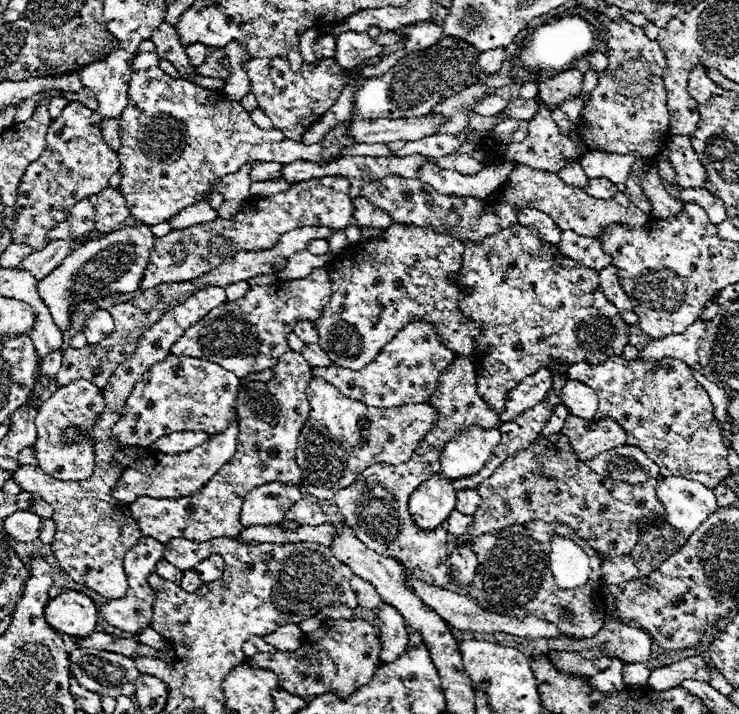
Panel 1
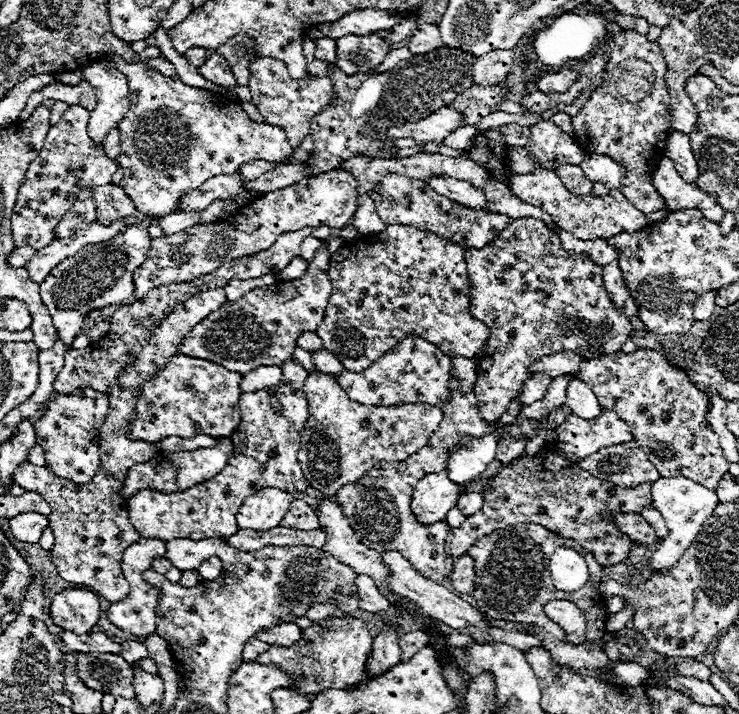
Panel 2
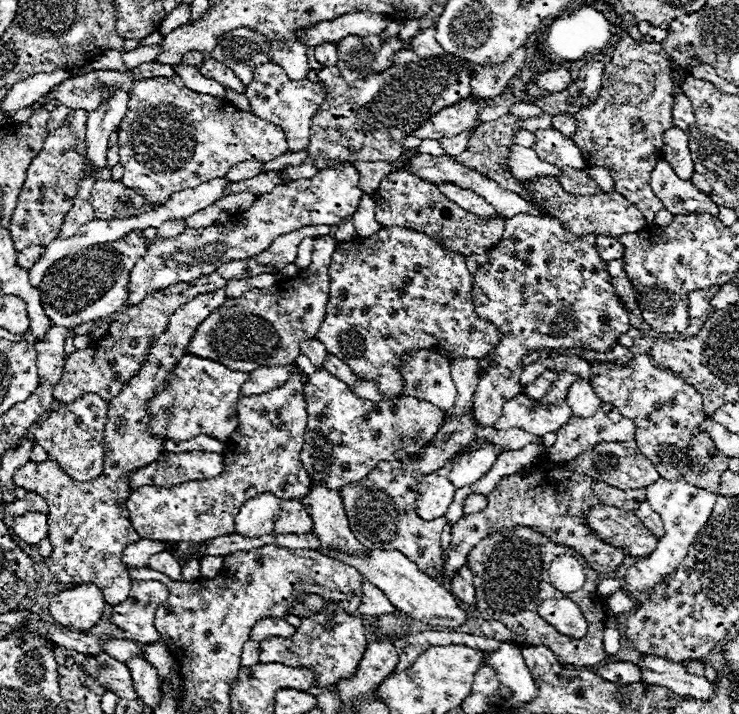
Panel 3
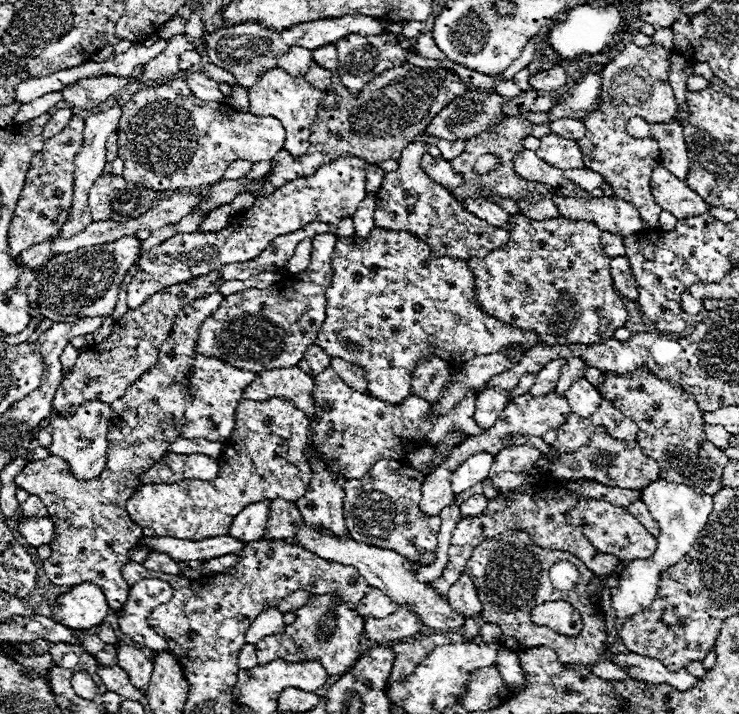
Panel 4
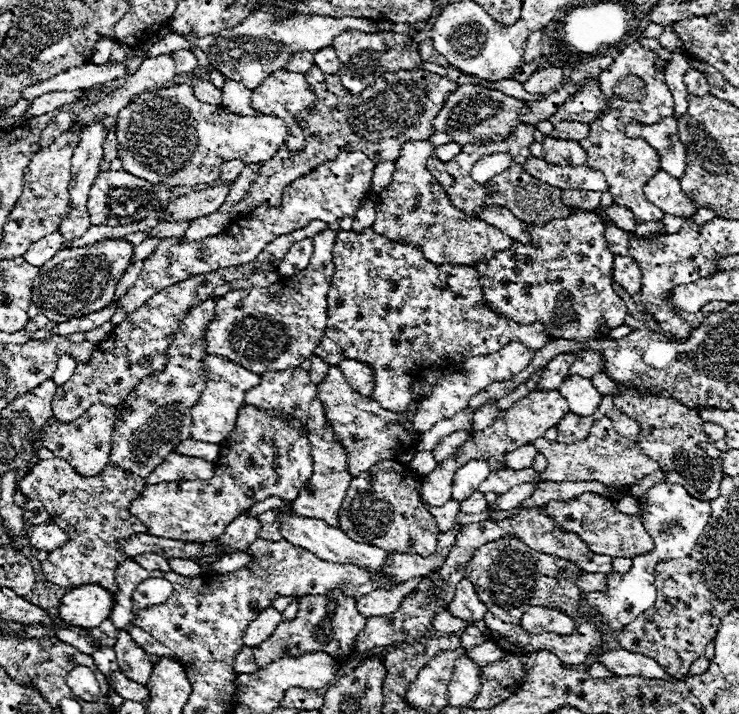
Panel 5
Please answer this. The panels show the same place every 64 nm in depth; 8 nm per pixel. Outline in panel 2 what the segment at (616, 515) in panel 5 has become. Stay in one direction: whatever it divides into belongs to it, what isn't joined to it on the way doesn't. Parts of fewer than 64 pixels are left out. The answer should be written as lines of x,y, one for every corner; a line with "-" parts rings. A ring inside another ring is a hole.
622,514
616,516
614,520
624,534
628,534
632,538
632,542
636,544
654,544
656,542
656,534
654,528
640,516
640,514

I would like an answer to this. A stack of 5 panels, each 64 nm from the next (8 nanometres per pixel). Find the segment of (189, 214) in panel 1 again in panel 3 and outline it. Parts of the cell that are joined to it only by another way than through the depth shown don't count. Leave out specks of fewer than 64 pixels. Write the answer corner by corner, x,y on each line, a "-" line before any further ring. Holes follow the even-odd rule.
168,220
158,228
158,238
174,238
182,234
186,228
186,220

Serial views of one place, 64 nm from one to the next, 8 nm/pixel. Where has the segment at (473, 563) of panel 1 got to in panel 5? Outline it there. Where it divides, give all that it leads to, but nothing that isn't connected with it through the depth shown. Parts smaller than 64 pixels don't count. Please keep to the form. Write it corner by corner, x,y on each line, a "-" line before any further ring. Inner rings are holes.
466,578
460,580
460,584
454,592
454,600
448,604
448,608
454,616
462,618
464,622
478,622
486,614
486,606
478,600
476,588

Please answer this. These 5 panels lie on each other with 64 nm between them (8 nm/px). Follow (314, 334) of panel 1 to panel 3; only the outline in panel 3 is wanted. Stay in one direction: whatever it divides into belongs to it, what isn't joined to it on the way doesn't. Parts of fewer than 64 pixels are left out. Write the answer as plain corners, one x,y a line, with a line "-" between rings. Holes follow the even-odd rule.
310,338
310,340
302,342
302,354
306,354
314,362
316,368
320,368
322,362
324,362
324,358
328,356
324,344
320,340
316,340
316,338

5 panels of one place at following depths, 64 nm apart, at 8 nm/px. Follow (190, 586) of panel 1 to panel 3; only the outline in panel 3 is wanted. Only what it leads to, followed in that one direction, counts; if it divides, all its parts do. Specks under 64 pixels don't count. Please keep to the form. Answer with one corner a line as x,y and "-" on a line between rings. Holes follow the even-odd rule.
192,559
182,566
182,580
186,582
195,582
200,578
200,561

